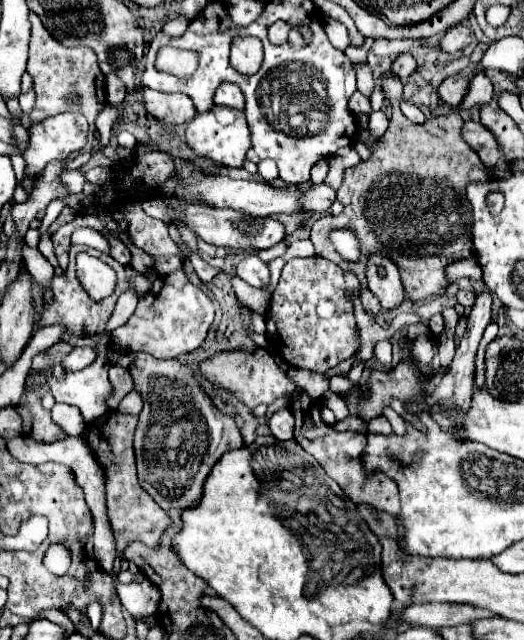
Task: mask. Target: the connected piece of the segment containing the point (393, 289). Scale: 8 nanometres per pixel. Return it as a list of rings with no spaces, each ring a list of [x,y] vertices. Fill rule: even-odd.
[[[371,254],[367,262],[367,278],[371,292],[379,298],[383,308],[395,308],[403,302],[403,288],[395,262],[379,254]],[[379,268],[385,270],[385,276],[379,276]]]

